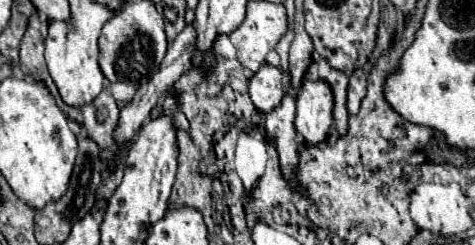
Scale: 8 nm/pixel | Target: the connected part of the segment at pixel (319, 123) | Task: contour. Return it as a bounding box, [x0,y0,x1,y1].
[295,81,333,145]

